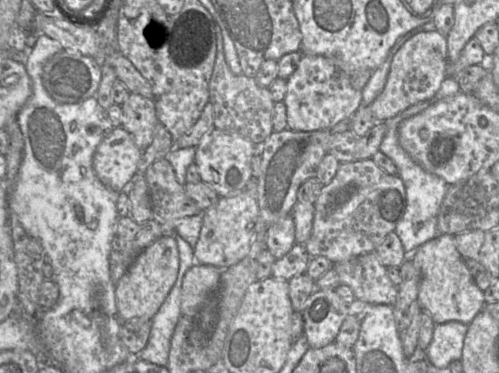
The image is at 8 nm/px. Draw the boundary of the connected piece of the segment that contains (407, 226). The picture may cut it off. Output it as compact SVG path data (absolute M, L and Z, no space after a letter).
M446 76L436 94L428 100L412 105L396 116L383 121L386 133L380 145L380 152L390 158L397 167L397 175L404 183L406 190L406 208L394 232L400 238L405 252L409 255L427 241L438 236L437 215L446 194L447 183L440 177L425 171L415 163L399 144L398 127L402 121L408 119L428 108L437 101L456 95L460 87L453 76Z

